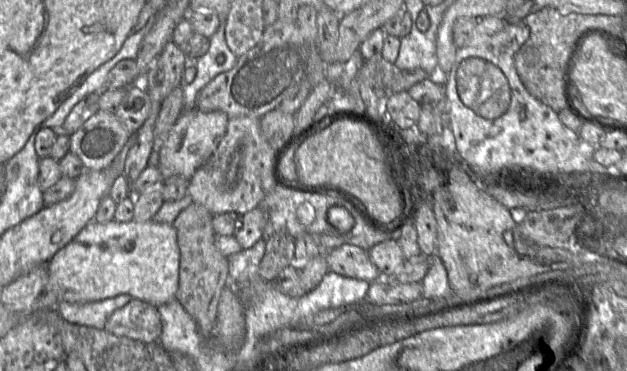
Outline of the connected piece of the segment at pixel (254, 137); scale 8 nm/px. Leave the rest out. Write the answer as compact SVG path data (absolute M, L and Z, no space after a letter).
M240 116L229 118L225 135L211 157L190 179L187 193L193 202L203 205L214 215L243 215L260 207L266 195L276 186L288 186L280 155L263 137L260 118Z

